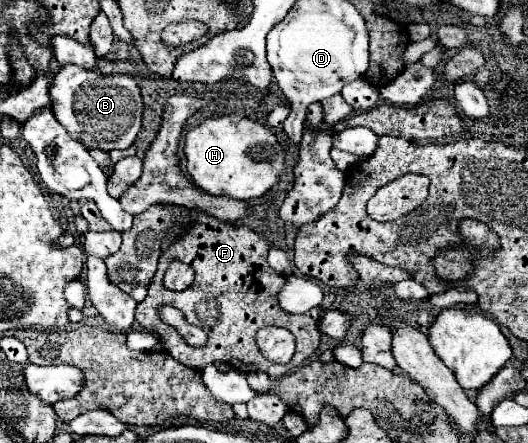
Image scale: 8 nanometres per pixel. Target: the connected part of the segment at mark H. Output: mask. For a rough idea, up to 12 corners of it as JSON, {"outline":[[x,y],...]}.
{"outline":[[245,114],[207,118],[185,136],[203,192],[261,198],[285,150]]}

